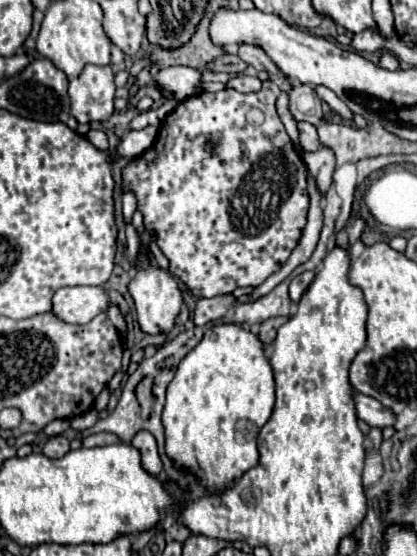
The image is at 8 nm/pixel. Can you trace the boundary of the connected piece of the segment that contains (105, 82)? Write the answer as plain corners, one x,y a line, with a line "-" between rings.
88,65
88,67
84,67
80,77
70,81
68,93
72,99
70,113
72,113
72,117
76,117
78,123
106,121
114,113
114,105
112,105
112,101
114,101
114,73
112,73
110,65
104,65
104,67

